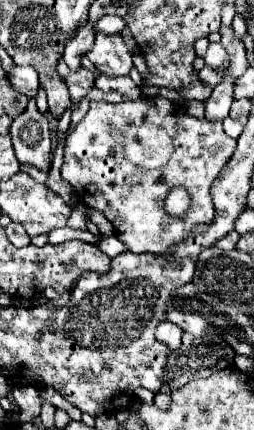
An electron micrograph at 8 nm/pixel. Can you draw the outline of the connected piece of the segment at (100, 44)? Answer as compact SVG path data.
M95 35L95 43L87 57L103 75L129 75L133 61L131 51L121 35Z

